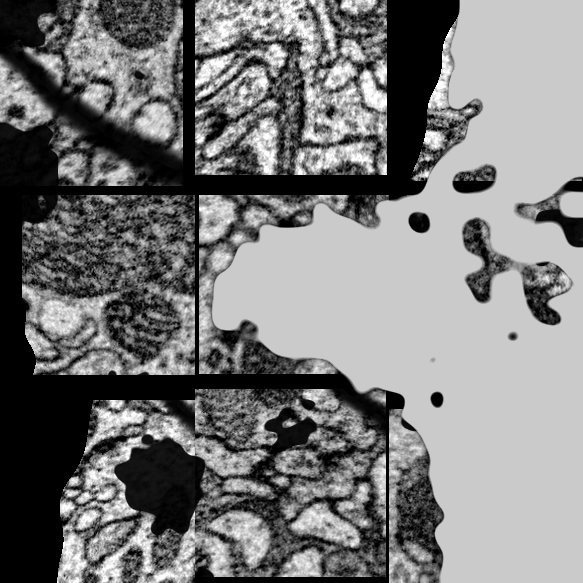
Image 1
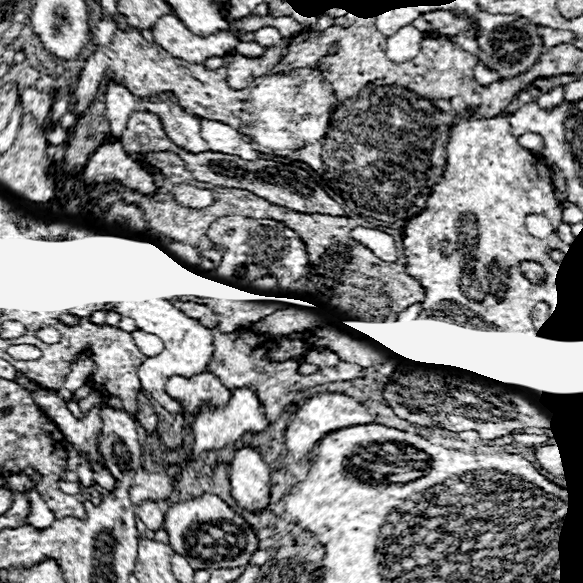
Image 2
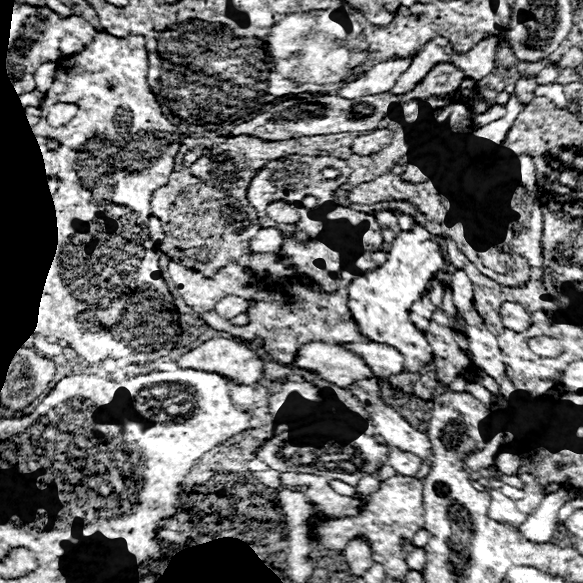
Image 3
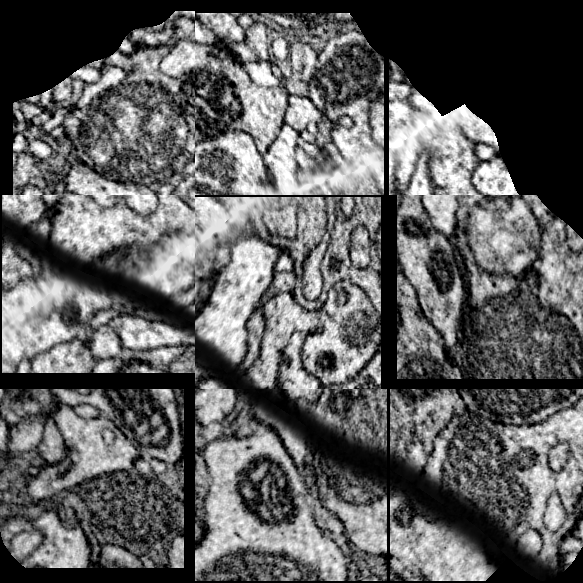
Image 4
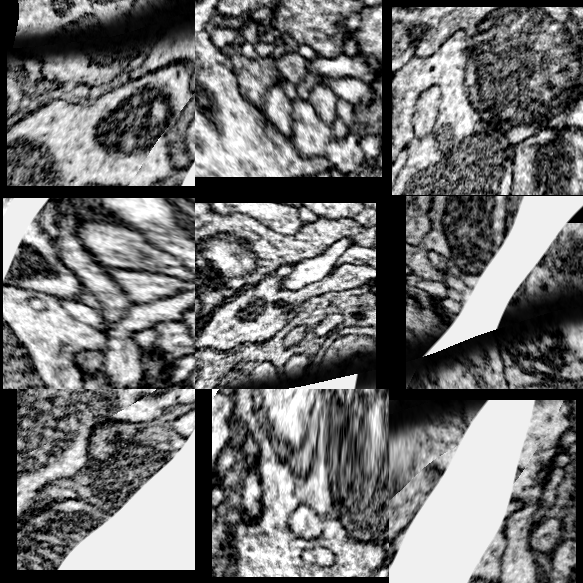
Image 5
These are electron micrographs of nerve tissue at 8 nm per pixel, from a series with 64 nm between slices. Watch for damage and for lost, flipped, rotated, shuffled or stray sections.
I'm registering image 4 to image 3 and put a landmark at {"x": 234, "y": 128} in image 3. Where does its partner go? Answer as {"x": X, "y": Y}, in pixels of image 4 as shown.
{"x": 453, "y": 348}

